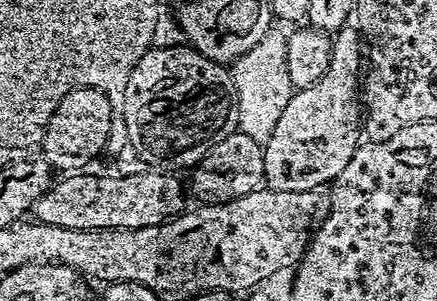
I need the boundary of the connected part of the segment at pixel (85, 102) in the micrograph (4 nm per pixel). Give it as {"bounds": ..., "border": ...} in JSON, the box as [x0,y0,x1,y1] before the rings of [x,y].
{"bounds":[42,86,113,174],"border":[[[76,86],[53,110],[47,128],[43,132],[42,159],[60,173],[71,174],[83,170],[87,163],[102,150],[111,136],[111,108],[113,101],[106,92],[90,86]]]}

